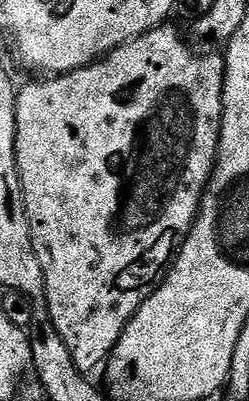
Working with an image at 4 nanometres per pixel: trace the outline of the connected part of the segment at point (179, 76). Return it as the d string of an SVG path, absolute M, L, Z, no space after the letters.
M164 25L155 27L151 31L147 31L141 37L137 37L133 41L129 41L125 45L121 45L116 51L111 51L108 55L104 55L98 63L90 63L87 67L82 67L76 71L67 71L63 75L53 75L43 77L40 83L31 83L28 87L20 86L18 88L19 96L17 97L17 169L21 173L21 189L25 193L25 209L29 213L29 221L31 222L31 236L33 237L33 249L37 249L37 261L41 261L41 273L45 277L45 289L47 290L47 311L51 315L53 325L60 334L61 340L68 346L69 353L72 355L73 361L79 371L90 373L104 366L107 361L107 356L110 355L112 349L117 345L117 341L121 337L121 333L127 327L127 322L137 314L141 309L141 305L149 298L153 292L159 288L160 280L162 280L165 272L168 270L169 264L174 260L184 238L191 231L191 226L195 223L195 218L199 216L199 206L203 200L203 191L207 187L208 181L211 180L211 175L215 172L215 158L219 152L219 134L221 133L221 121L223 120L223 69L225 66L224 60L219 59L215 55L195 55L196 48L172 25Z

